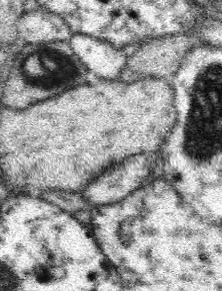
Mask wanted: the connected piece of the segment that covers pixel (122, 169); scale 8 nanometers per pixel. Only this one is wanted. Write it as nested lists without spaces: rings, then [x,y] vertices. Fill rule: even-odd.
[[[149,153],[124,159],[111,169],[103,171],[89,185],[85,185],[85,188],[80,190],[83,192],[83,198],[94,206],[112,204],[125,199],[149,179],[152,159]]]

